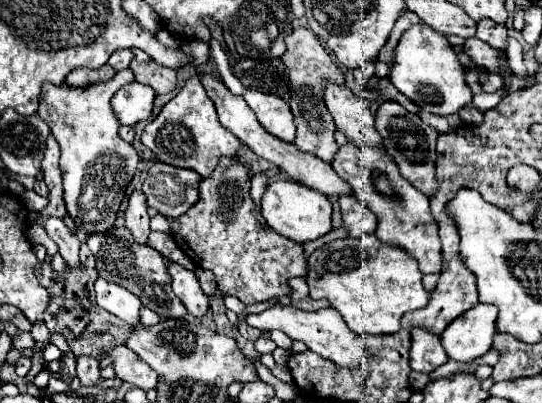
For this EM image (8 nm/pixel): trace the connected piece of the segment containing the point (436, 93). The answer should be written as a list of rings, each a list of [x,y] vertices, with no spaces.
[[[423,23],[409,27],[401,35],[389,77],[403,95],[419,103],[423,111],[435,115],[459,113],[467,103],[473,101],[473,93],[465,81],[465,69],[457,61],[455,51],[451,49],[451,45],[443,35],[437,35]]]

